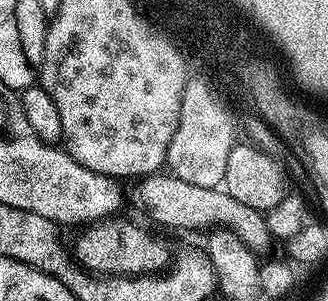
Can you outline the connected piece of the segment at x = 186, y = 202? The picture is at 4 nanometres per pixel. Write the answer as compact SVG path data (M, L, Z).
M153 174L137 179L135 184L136 200L140 203L141 210L153 220L153 225L161 224L164 228L204 228L203 230L213 226L228 227L257 254L263 253L263 248L273 243L272 236L268 233L265 213L245 206L238 202L238 198L230 198L230 194L220 188L190 186L190 182L182 182L182 178L171 174Z

